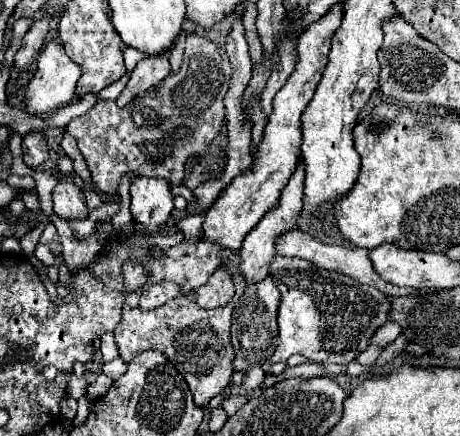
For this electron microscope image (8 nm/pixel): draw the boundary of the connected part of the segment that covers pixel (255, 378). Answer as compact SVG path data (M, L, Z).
M256 365L247 372L247 375L241 386L247 391L258 389L264 381L266 374L259 365Z

